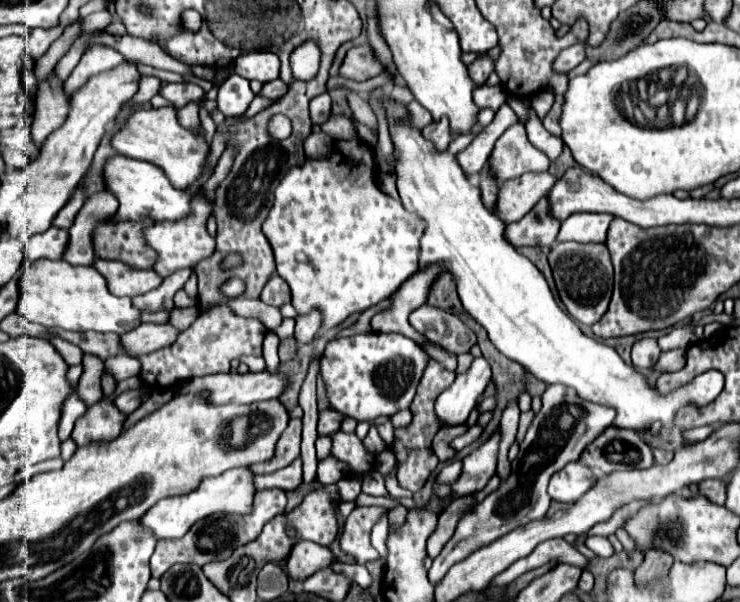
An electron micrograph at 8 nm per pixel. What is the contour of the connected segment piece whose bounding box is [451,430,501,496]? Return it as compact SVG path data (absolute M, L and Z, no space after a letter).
M493 432L493 436L475 452L463 458L463 472L457 482L451 484L455 496L475 494L485 488L497 468L497 450L501 442L501 432Z

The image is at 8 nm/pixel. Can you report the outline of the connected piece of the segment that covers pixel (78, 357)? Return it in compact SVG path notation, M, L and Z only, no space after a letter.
M51 340L51 344L55 346L55 350L61 352L63 360L65 360L69 366L77 366L77 364L81 364L81 360L83 360L83 352L81 352L75 344L67 344L65 340Z

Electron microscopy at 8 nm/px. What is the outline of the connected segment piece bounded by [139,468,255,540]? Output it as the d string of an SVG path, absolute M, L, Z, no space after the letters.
M247 468L227 470L221 476L203 480L203 484L199 484L199 488L195 488L195 492L191 492L187 496L175 496L171 500L159 500L159 504L155 504L151 508L151 512L147 512L147 516L143 516L143 520L139 520L139 524L145 530L149 530L157 540L179 540L179 536L185 536L187 530L197 520L207 518L211 514L217 514L217 512L245 514L245 512L249 512L253 494L255 494L253 474Z

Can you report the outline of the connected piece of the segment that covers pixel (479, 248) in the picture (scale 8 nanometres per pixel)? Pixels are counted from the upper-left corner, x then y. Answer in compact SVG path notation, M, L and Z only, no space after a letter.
M389 98L383 106L387 110L393 144L399 150L395 172L401 202L425 222L418 271L431 264L443 264L457 282L457 294L463 308L487 330L491 344L509 360L519 362L537 380L545 384L563 384L575 390L581 400L615 408L615 428L627 428L639 434L653 422L659 422L661 432L647 438L651 448L677 452L679 448L689 446L683 438L683 430L675 424L677 412L685 406L703 408L713 402L723 390L723 374L707 370L685 386L669 394L659 394L655 386L649 386L647 378L625 364L611 346L585 336L573 318L557 306L549 284L537 266L507 242L503 220L485 208L481 190L475 188L459 164L455 164L455 152L467 148L471 136L453 140L447 152L435 152L435 146L423 140L419 130L407 124L395 124L399 118L407 116L405 106L393 104Z

